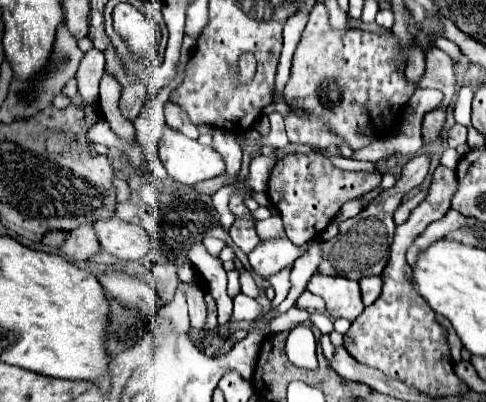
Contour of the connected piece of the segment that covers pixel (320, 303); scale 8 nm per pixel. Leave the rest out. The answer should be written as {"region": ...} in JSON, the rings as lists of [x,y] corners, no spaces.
{"region":[[[304,291],[304,293],[298,297],[298,301],[296,301],[296,307],[300,307],[300,309],[306,309],[308,313],[312,313],[312,311],[326,313],[324,299],[322,299],[322,297],[316,297],[316,295],[312,295],[310,291]]]}

